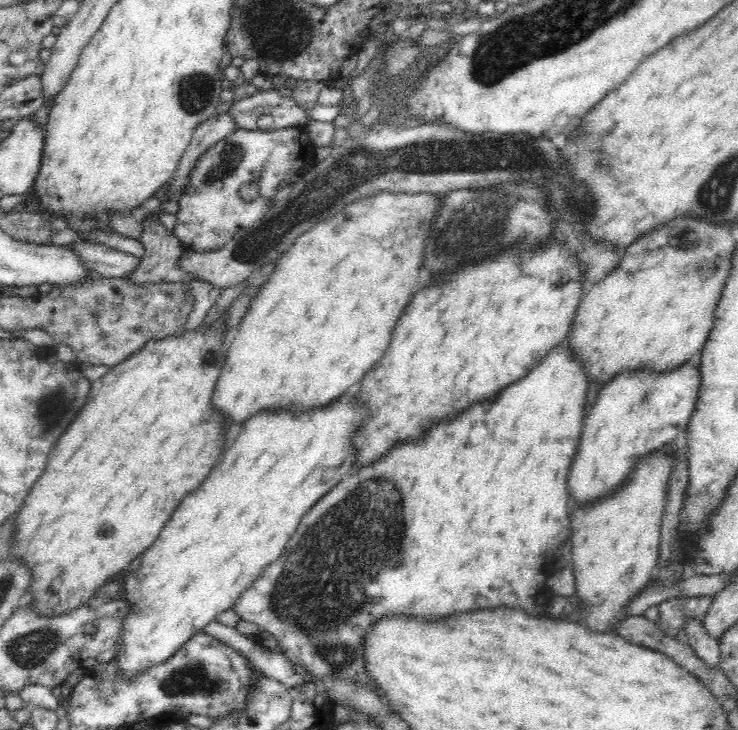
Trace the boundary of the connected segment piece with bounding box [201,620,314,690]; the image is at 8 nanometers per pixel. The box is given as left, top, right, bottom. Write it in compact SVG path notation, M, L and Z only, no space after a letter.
M214 620L202 627L201 632L219 640L224 646L237 650L246 656L261 674L280 682L288 690L314 680L310 673L294 665L279 649L270 651L236 631L234 627Z

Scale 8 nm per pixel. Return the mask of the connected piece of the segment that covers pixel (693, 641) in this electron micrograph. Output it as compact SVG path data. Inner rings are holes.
M693 618L686 620L684 629L689 637L689 645L704 665L716 669L722 663L719 641L705 634L702 625L700 620L693 620Z

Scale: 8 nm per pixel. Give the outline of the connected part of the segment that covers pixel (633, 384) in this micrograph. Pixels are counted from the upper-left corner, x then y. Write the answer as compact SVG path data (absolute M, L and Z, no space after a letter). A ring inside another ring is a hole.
M690 361L679 364L675 369L669 371L656 371L654 367L646 367L646 365L640 365L639 367L625 368L622 372L616 373L607 383L604 383L598 391L596 400L590 406L590 411L583 420L583 430L580 435L580 440L576 452L576 460L572 462L572 472L568 474L568 491L572 495L572 501L576 504L591 503L598 500L600 497L606 496L611 493L618 485L621 485L624 481L627 481L629 472L632 472L632 467L640 460L644 458L650 452L656 452L660 450L664 444L672 442L680 432L684 432L687 429L688 421L695 408L695 404L698 398L698 392L700 392L701 376L699 365L694 365Z

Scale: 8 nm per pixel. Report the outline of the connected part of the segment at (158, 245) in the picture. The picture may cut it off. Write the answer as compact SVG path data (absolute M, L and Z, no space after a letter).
M152 223L151 225L142 224L142 242L145 248L145 254L139 257L135 267L126 273L121 279L129 280L131 284L162 284L162 282L188 282L197 278L192 278L192 274L184 274L175 267L176 261L186 248L180 243L178 238L170 236L164 227L159 224Z

